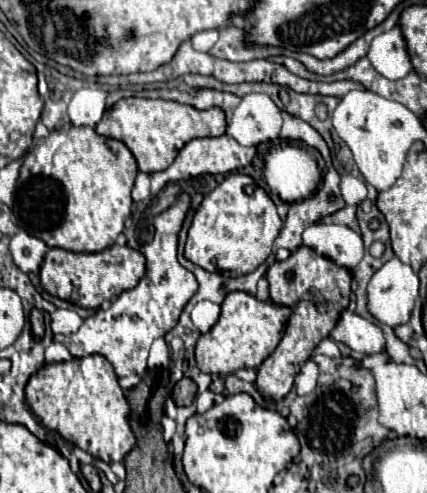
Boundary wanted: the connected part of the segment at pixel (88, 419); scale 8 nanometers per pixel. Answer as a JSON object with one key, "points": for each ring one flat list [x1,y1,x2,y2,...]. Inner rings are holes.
{"points":[[101,354,45,364,29,378,25,386,25,402,47,430,59,432,67,442,107,464,121,462,135,446,135,436,129,426,129,404,117,384,113,366]]}

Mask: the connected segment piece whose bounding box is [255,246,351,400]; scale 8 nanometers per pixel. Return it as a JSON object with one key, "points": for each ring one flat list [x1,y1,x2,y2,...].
{"points":[[299,246,295,252,291,252,287,260,271,264,265,278,269,280,271,302,291,308,291,316,283,340,257,370,255,384,265,398,281,400,293,388,295,376,299,374,301,366,311,358,315,346,331,334,333,326,339,320,339,314,349,306,351,272,331,262,331,258,315,254,315,250]]}

